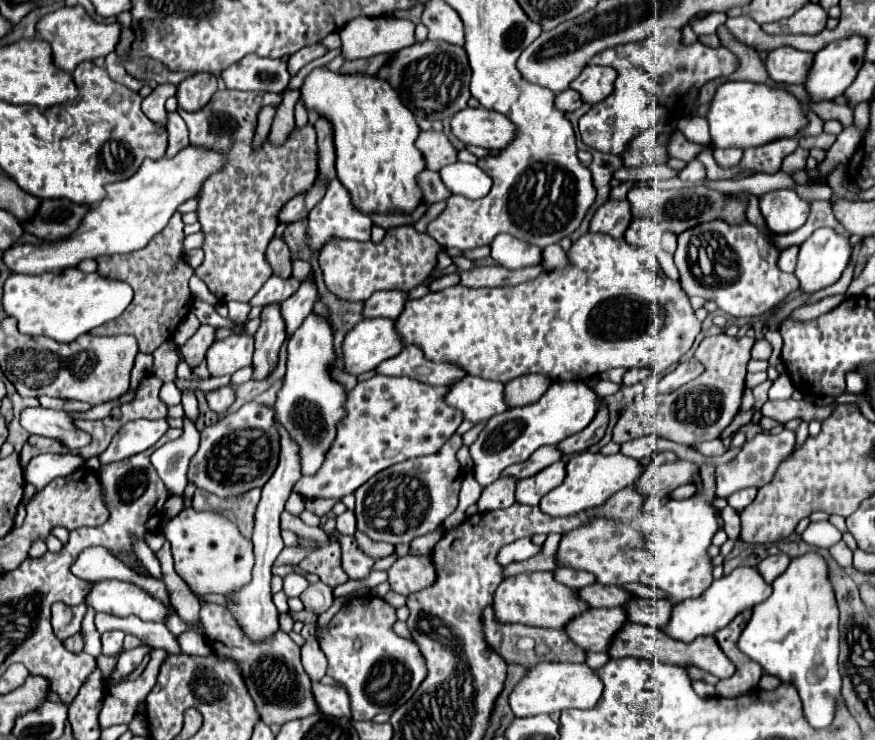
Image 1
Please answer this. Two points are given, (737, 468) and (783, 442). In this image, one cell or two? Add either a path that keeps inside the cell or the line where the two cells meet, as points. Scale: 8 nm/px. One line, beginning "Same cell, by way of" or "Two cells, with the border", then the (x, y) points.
Same cell, by way of (763, 458)

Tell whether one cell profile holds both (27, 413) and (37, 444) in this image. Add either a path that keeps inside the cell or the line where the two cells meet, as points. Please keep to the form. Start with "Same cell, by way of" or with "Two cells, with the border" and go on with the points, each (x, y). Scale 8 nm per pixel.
Two cells, with the border (31, 434), (43, 435), (47, 438), (57, 439), (59, 442), (63, 443), (63, 446), (68, 446), (70, 451)

